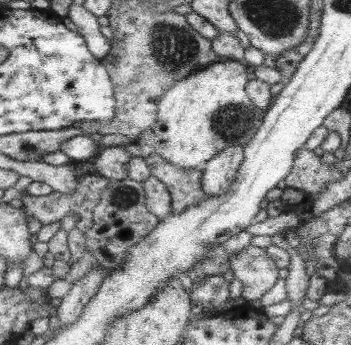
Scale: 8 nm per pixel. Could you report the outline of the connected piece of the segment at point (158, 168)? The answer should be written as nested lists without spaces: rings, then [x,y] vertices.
[[[151,155],[146,158],[152,173],[159,177],[172,191],[174,198],[174,214],[180,215],[193,205],[208,199],[204,187],[205,169],[195,167],[193,170],[175,165],[162,155]]]

